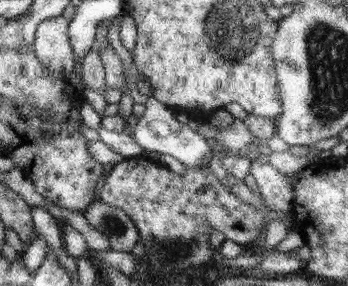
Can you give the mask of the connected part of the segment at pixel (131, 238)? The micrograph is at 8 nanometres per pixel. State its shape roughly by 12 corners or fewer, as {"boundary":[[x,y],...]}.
{"boundary":[[91,202],[83,215],[110,250],[131,253],[137,226],[124,209]]}

